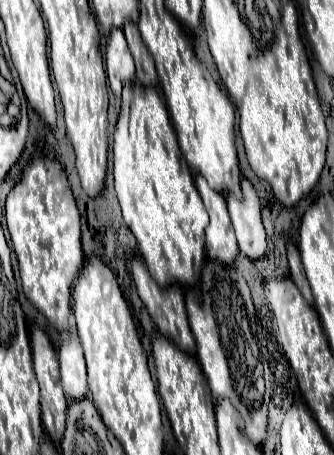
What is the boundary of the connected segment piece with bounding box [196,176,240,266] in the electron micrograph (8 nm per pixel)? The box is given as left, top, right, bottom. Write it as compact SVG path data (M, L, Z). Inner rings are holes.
M196 176L196 188L204 200L206 212L210 214L210 224L206 228L208 258L216 262L224 262L224 266L230 266L234 264L234 258L238 256L240 250L236 246L234 230L226 210L226 200L204 182L204 176Z

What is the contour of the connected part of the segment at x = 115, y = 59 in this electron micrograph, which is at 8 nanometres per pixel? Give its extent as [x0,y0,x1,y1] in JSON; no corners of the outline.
[106,28,134,100]

